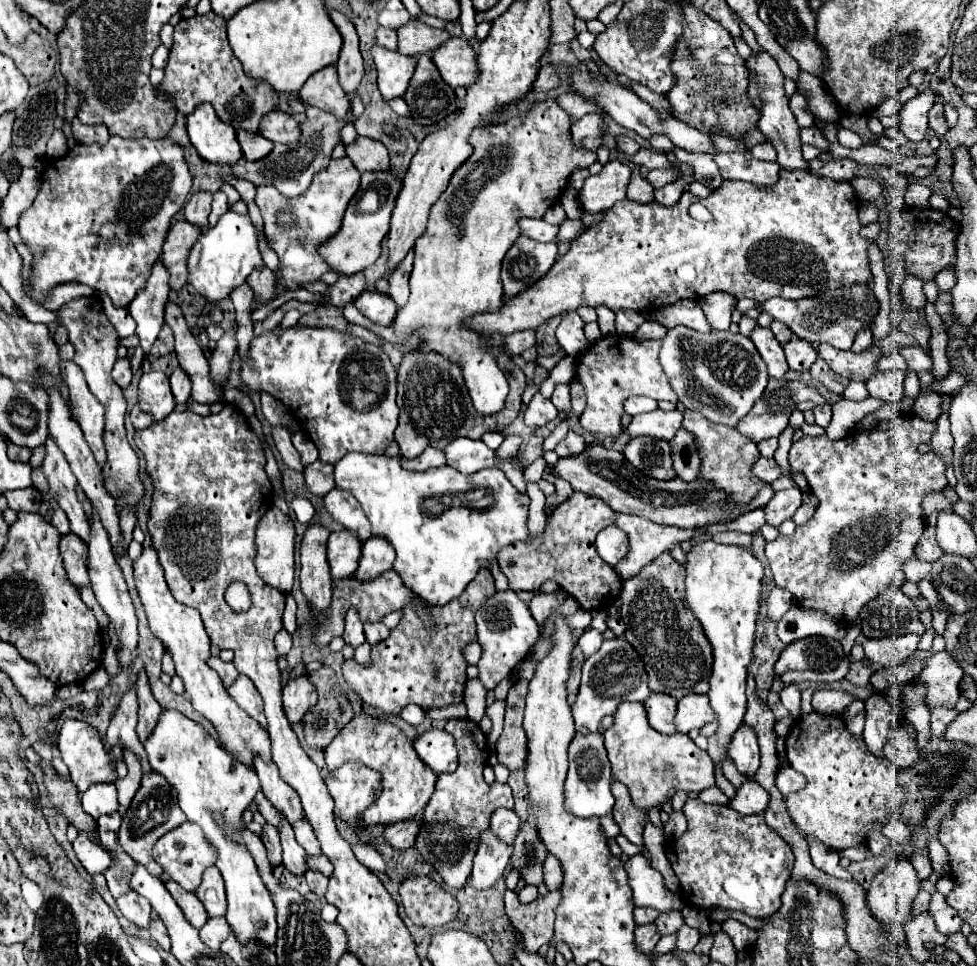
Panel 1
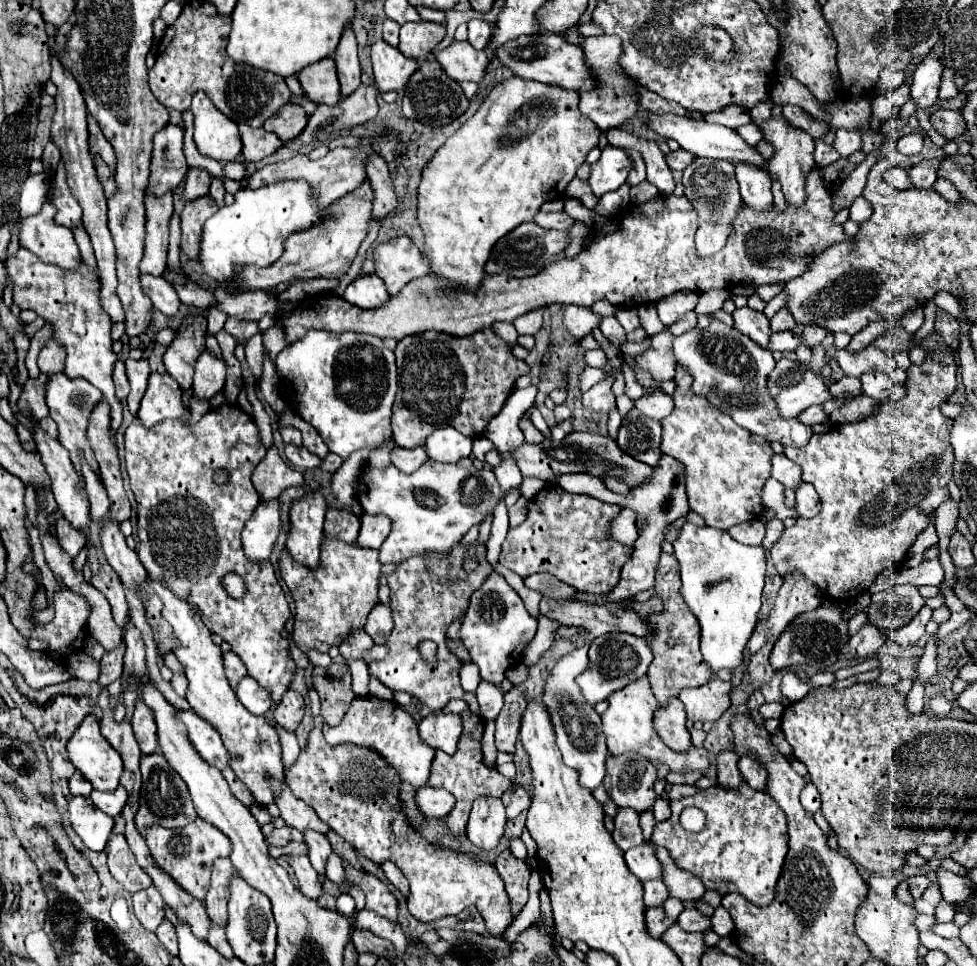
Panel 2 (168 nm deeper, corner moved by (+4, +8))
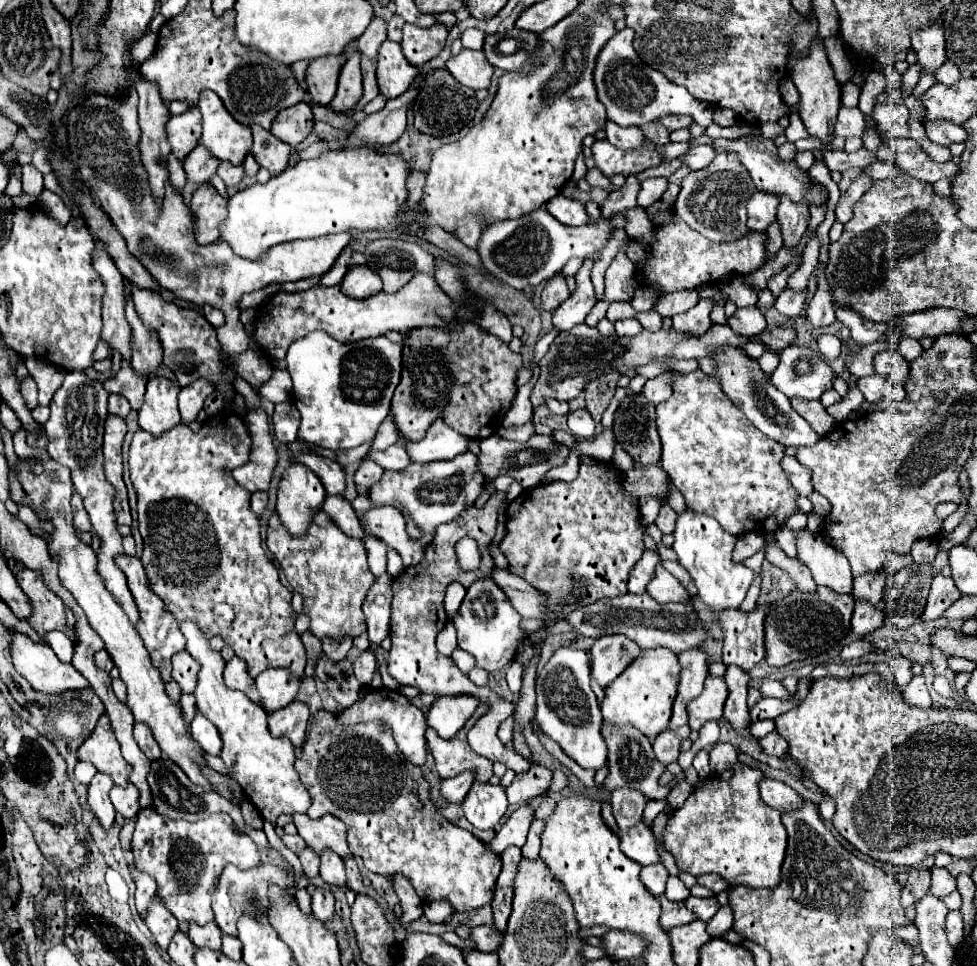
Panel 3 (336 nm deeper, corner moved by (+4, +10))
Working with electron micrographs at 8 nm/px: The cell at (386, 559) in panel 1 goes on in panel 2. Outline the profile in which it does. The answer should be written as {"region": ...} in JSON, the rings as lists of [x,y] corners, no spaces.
{"region":[[[366,513],[360,517],[360,521],[362,521],[362,527],[356,543],[364,547],[380,549],[380,545],[384,543],[384,539],[392,529],[392,521],[384,515],[366,515]]]}

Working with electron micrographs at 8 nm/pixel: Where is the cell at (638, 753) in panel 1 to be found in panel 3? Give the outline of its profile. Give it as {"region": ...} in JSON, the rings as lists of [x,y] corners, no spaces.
{"region":[[[666,647],[646,649],[640,659],[636,659],[620,679],[616,679],[612,685],[606,687],[606,699],[602,701],[600,709],[604,715],[604,721],[608,725],[626,727],[632,725],[640,733],[644,733],[650,743],[654,743],[656,735],[668,727],[672,701],[676,697],[678,687],[678,657],[676,653],[668,651]]]}

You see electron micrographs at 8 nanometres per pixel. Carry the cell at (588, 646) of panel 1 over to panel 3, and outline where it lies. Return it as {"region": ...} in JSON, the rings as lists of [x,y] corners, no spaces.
{"region":[[[558,649],[536,679],[536,719],[542,731],[552,737],[562,751],[582,769],[602,769],[606,765],[606,743],[600,735],[602,713],[594,691],[590,689],[588,653],[582,649]]]}

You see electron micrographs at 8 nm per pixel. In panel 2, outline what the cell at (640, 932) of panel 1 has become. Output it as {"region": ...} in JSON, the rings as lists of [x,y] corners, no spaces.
{"region":[[[650,907],[650,909],[646,911],[646,925],[648,925],[648,931],[650,931],[650,935],[656,937],[656,939],[662,937],[662,933],[664,933],[674,921],[676,921],[676,919],[668,917],[662,907]]]}

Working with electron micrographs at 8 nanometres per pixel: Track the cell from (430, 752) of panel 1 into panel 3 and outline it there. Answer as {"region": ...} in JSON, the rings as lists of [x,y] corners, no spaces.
{"region":[[[470,695],[436,699],[428,711],[428,725],[442,739],[452,739],[464,727],[464,723],[472,717],[478,703],[480,701]]]}

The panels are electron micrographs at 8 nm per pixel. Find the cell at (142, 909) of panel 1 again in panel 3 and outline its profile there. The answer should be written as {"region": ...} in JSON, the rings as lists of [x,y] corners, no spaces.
{"region":[[[158,895],[152,899],[152,907],[148,907],[148,911],[144,913],[142,919],[144,919],[146,927],[152,931],[158,945],[162,949],[166,949],[172,935],[178,929],[178,919],[164,907],[164,903],[162,903],[162,899]]]}

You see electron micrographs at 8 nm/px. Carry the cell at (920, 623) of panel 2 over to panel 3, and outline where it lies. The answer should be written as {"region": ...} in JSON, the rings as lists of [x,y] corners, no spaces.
{"region":[[[944,575],[934,577],[932,587],[930,587],[930,595],[928,595],[928,603],[926,603],[924,615],[920,619],[922,621],[938,619],[956,599],[960,599],[960,591],[956,589],[954,581]]]}

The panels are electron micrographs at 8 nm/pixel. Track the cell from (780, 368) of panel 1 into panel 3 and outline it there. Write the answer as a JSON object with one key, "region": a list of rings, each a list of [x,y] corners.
{"region":[[[744,307],[744,309],[736,309],[736,313],[728,319],[728,325],[738,335],[752,339],[766,329],[766,319],[758,307]]]}

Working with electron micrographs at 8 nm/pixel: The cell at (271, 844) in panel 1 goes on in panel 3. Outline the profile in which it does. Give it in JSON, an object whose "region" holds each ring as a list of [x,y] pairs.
{"region":[[[284,835],[282,841],[284,841],[284,845],[286,845],[288,849],[292,849],[294,853],[298,853],[298,851],[302,851],[302,849],[306,847],[306,843],[304,843],[304,839],[302,839],[300,835]]]}

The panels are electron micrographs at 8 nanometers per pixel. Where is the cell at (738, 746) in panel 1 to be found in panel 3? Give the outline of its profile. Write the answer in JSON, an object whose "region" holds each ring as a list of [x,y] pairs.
{"region":[[[764,777],[760,781],[760,795],[762,795],[766,805],[770,805],[778,811],[796,809],[796,807],[802,805],[802,797],[792,787],[788,787],[786,783],[774,781],[770,777]]]}

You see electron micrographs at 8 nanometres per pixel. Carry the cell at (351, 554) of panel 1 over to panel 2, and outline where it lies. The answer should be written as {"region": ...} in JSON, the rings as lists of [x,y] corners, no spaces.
{"region":[[[328,509],[324,521],[324,533],[346,543],[354,543],[358,537],[360,519],[348,509]]]}

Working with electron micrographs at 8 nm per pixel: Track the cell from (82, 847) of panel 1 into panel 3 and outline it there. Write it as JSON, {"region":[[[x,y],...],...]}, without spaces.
{"region":[[[96,773],[88,785],[88,807],[98,819],[102,829],[110,829],[114,823],[114,805],[108,799],[108,791],[112,789],[112,779],[104,773]]]}

